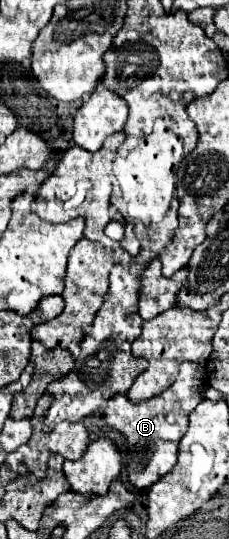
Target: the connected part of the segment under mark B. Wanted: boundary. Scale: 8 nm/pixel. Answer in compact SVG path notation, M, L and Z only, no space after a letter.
M181 363L181 369L179 369L179 375L175 379L175 383L165 389L165 393L149 399L149 401L141 401L141 403L133 403L127 399L127 395L123 393L117 393L117 397L111 397L107 401L107 407L105 407L105 421L111 429L119 431L125 435L127 443L129 443L129 459L127 459L127 475L131 479L131 483L135 485L135 489L143 491L143 489L149 489L155 481L159 481L163 475L167 475L175 461L177 461L177 445L181 441L181 437L185 435L185 429L187 429L187 423L189 423L189 413L197 407L197 403L201 401L201 369L193 363Z

